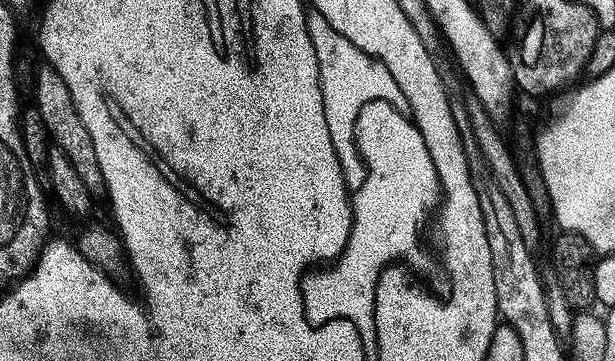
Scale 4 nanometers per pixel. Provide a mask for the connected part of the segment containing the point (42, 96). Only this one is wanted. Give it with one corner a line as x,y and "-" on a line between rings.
43,66
43,69
36,74
33,106
41,114
41,122
45,122
50,143
56,148
65,150
69,162
77,170
77,174
81,174
81,182
85,182
92,197
102,197
106,193
107,183
101,174
101,162
97,162
97,150
93,146
93,138
89,138
89,130
87,124
81,122
81,114
77,114
77,106
73,102
69,86
65,86
61,74
57,74
55,68

